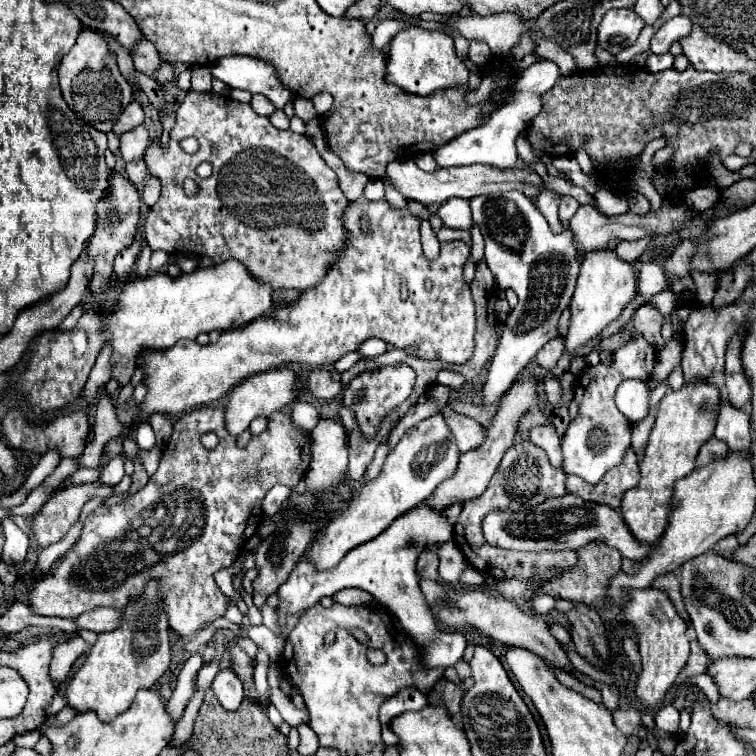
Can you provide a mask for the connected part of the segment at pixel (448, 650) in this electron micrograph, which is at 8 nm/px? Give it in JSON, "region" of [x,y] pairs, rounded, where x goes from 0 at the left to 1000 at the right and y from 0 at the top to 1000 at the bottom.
{"region":[[[558,667],[556,672],[524,685],[503,709],[497,709],[497,714],[471,722],[466,730],[460,730],[460,735],[455,735],[455,741],[450,741],[444,751],[434,751],[434,757],[421,757],[421,751],[413,751],[413,746],[407,746],[407,741],[397,741],[397,746],[392,746],[386,757],[386,765],[381,765],[381,770],[370,778],[370,836],[378,836],[378,815],[413,804],[415,799],[421,799],[426,788],[439,788],[452,778],[476,778],[492,786],[503,799],[508,799],[524,812],[534,833],[548,844],[550,852],[556,852],[558,878],[566,878],[569,884],[603,878],[611,870],[614,857],[619,852],[616,841],[611,833],[601,839],[585,839],[579,833],[571,807],[563,799],[550,765],[553,733],[595,712],[598,696],[593,685],[582,677],[571,677],[563,667]]]}

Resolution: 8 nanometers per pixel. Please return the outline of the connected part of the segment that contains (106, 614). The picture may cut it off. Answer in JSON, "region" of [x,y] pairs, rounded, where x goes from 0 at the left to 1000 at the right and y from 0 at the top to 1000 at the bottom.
{"region":[[[127,804],[119,810],[111,810],[106,817],[101,817],[103,828],[108,833],[122,833],[122,836],[143,836],[153,828],[159,828],[159,807],[153,804]]]}

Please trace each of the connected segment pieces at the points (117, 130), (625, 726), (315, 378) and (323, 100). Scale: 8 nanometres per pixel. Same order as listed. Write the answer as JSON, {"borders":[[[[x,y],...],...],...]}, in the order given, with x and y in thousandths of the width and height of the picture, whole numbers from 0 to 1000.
{"borders":[[[[172,135],[169,143],[156,153],[148,175],[159,180],[159,177],[164,177],[164,175],[169,175],[169,172],[175,172],[180,167],[185,167],[188,161],[190,161],[190,148],[188,148],[185,138],[183,135]]],[[[816,937],[810,947],[813,960],[829,975],[840,971],[849,959],[845,940],[840,937]]],[[[413,489],[407,497],[407,516],[421,529],[442,529],[447,524],[450,505],[439,503],[434,489]]],[[[418,124],[418,127],[413,130],[413,135],[415,135],[415,140],[418,140],[418,148],[426,153],[426,151],[439,140],[439,127],[434,127],[434,124]]]]}

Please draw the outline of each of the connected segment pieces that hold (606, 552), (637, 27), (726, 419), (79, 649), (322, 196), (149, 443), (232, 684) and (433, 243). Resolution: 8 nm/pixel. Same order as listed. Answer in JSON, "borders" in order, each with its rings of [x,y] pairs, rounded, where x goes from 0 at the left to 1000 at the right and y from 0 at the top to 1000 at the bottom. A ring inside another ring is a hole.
{"borders":[[[[799,717],[775,720],[772,725],[765,728],[765,743],[754,754],[743,757],[741,762],[722,770],[709,786],[725,786],[725,788],[735,788],[735,791],[757,794],[757,796],[770,796],[778,802],[796,802],[802,775],[804,775],[807,765],[820,754],[820,741],[823,741],[820,730],[815,725],[802,722]]],[[[833,11],[807,13],[799,19],[791,37],[791,61],[807,71],[817,71],[825,63],[836,61],[854,29]]],[[[952,529],[950,553],[944,577],[958,582],[966,595],[987,595],[995,593],[992,582],[992,550],[981,542],[974,542],[963,534],[963,529]]],[[[106,841],[77,852],[71,857],[71,868],[69,868],[69,878],[66,878],[69,899],[82,905],[87,899],[87,894],[93,892],[93,884],[101,876],[101,870],[108,865],[116,865],[116,862],[119,862],[119,852],[114,852]]],[[[249,122],[233,148],[233,164],[225,172],[220,198],[214,198],[212,185],[204,185],[196,190],[190,212],[198,230],[214,241],[214,257],[198,275],[190,296],[190,315],[201,331],[217,331],[222,336],[249,331],[251,336],[278,339],[283,349],[312,341],[339,370],[357,376],[360,384],[389,381],[399,386],[429,370],[434,352],[447,341],[452,323],[463,312],[452,299],[458,259],[447,249],[442,225],[426,212],[418,193],[399,177],[362,169],[357,159],[339,151],[331,138],[288,124]],[[251,180],[257,180],[265,193],[257,204],[243,201],[238,193],[238,188]],[[265,214],[280,217],[278,235],[259,230]],[[249,233],[262,243],[262,257],[254,262],[249,262],[241,249]]],[[[183,563],[180,569],[180,587],[188,593],[188,595],[198,595],[204,590],[204,569],[198,563]]],[[[302,884],[302,886],[291,886],[280,902],[280,913],[286,915],[291,931],[299,939],[315,939],[320,926],[323,926],[323,915],[320,915],[320,902],[315,899],[315,894]]],[[[558,291],[556,298],[557,321],[561,337],[573,344],[581,337],[582,320],[573,306],[567,291]]]]}

